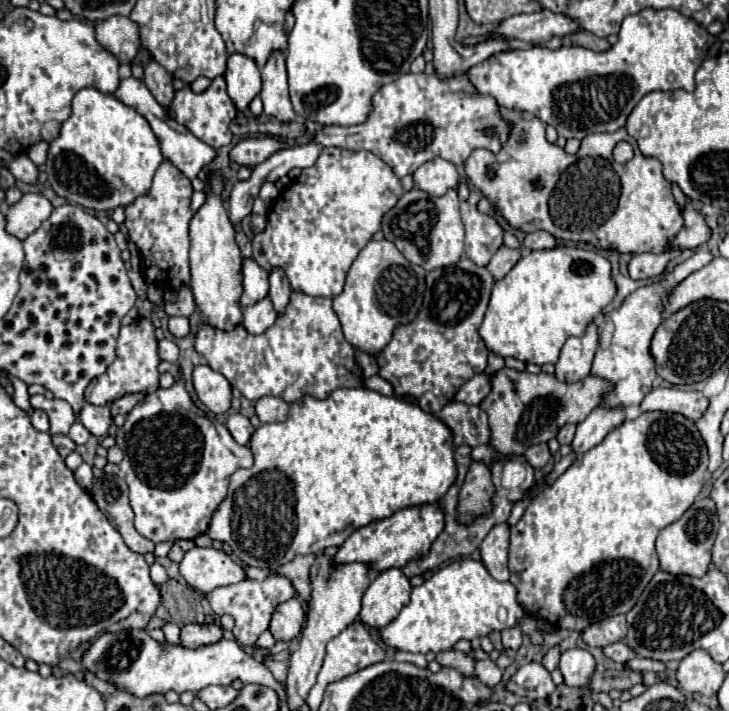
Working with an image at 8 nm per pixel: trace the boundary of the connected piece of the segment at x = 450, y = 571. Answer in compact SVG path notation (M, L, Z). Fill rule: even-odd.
M475 559L451 561L435 571L423 585L413 587L409 605L403 607L397 619L381 629L383 641L399 651L427 653L451 649L459 639L475 639L491 631L519 627L529 615L517 601L517 589L509 581L495 581L485 565Z

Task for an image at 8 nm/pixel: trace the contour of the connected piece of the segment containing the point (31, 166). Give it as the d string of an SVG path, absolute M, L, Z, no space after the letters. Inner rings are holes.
M25 153L17 155L17 159L9 165L9 171L13 173L15 179L19 179L23 183L29 183L29 185L37 185L39 183L39 169Z

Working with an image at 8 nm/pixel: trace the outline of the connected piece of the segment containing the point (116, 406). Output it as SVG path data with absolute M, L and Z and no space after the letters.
M139 393L139 395L123 395L121 399L111 403L111 413L113 415L117 415L117 413L119 415L127 415L141 399L143 399L143 393Z

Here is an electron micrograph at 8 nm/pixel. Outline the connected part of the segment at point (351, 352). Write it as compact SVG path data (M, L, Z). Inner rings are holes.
M291 291L287 309L277 317L267 333L251 335L243 325L231 331L199 323L195 349L207 359L209 367L225 375L229 383L249 401L275 395L295 403L305 395L327 399L339 387L363 387L363 371L355 361L355 349L345 341L339 319L329 297L311 297Z

